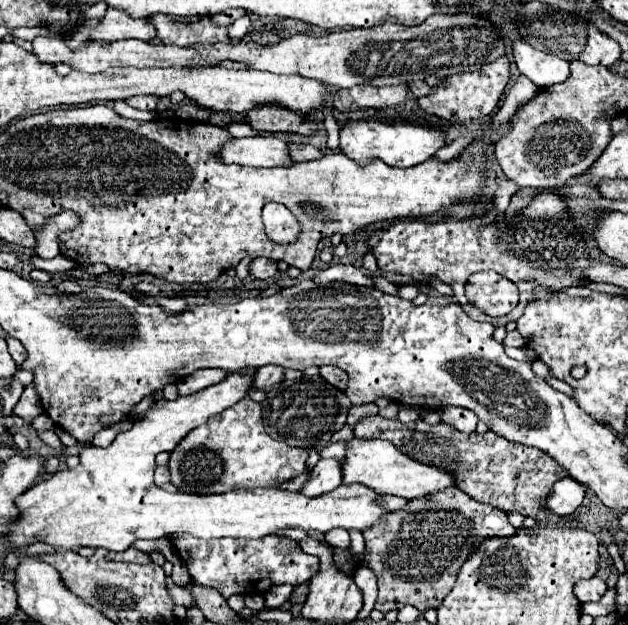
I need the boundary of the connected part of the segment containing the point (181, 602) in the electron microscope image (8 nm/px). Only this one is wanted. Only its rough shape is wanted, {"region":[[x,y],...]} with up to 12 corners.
{"region":[[173,586],[171,596],[177,606],[197,606],[187,588]]}

